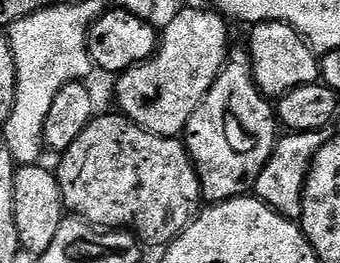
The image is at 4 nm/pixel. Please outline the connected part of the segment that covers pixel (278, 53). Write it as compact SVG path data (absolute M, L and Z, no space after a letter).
M267 21L251 26L252 74L260 92L269 99L279 99L303 85L315 85L320 81L320 62L311 45L300 36L293 25Z

